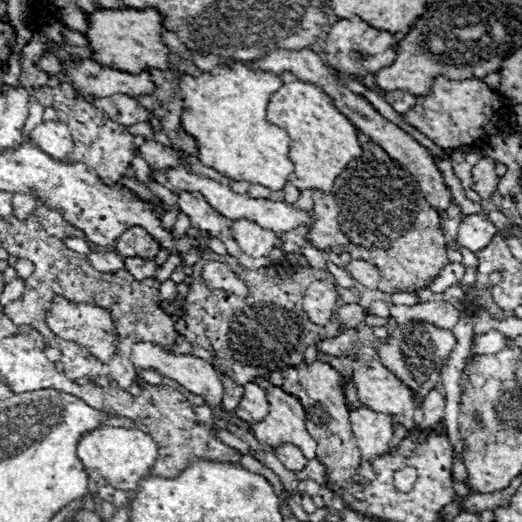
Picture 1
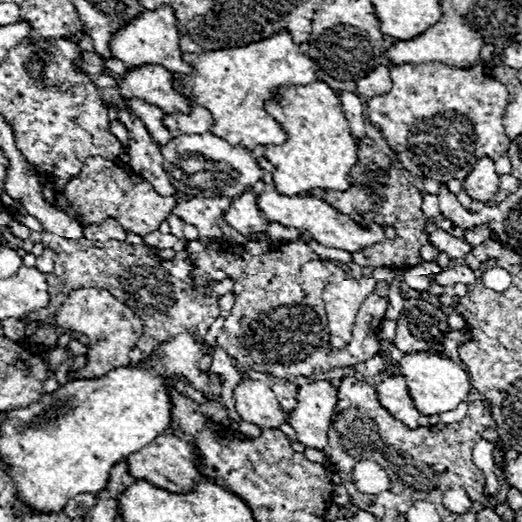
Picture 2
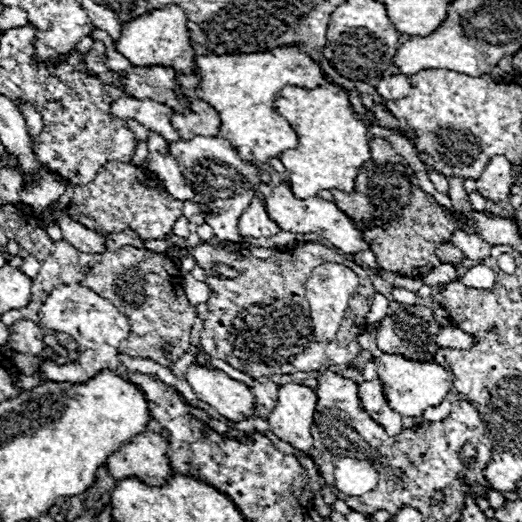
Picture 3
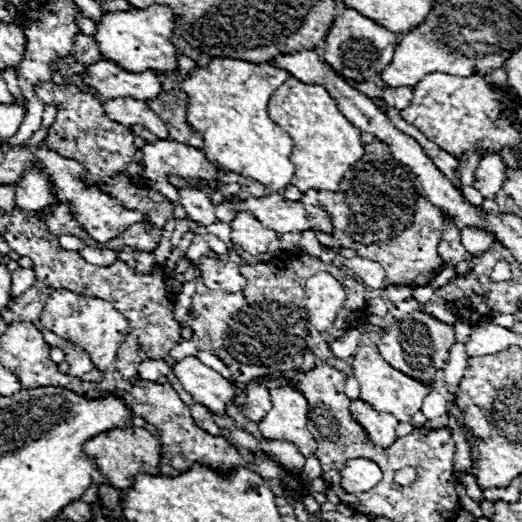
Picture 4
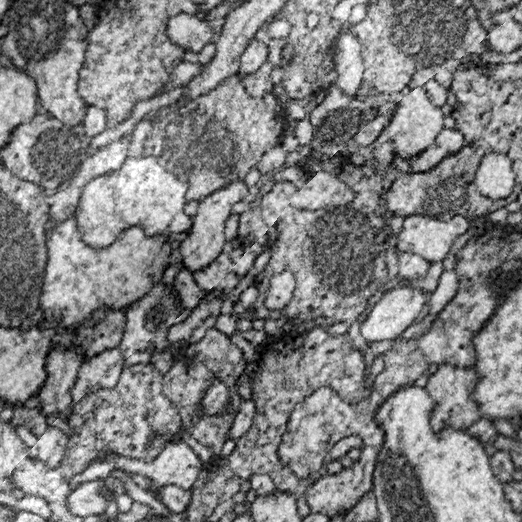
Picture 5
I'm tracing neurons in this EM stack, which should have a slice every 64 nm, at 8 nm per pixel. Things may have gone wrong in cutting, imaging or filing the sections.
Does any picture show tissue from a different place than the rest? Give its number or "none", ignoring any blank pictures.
none

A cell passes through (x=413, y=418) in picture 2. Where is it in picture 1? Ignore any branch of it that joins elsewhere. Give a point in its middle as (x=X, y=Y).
(x=374, y=431)

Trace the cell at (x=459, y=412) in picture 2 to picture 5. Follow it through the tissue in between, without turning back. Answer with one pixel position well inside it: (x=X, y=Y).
(x=439, y=94)

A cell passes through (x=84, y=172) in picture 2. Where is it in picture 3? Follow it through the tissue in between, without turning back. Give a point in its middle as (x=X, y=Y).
(x=121, y=197)

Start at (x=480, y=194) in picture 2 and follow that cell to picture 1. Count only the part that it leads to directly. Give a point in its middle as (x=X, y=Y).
(x=485, y=181)

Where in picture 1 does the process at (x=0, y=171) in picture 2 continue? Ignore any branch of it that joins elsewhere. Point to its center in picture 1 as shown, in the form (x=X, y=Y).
(x=1, y=204)

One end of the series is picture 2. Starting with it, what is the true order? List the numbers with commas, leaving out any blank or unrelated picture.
2, 3, 5, 4, 1

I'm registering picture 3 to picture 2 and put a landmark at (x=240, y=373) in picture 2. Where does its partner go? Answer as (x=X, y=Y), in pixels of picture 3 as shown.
(x=224, y=372)

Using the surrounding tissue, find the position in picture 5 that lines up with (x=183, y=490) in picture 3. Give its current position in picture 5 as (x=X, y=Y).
(x=492, y=351)

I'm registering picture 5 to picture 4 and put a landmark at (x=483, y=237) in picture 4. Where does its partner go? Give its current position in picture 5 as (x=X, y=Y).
(x=248, y=48)

